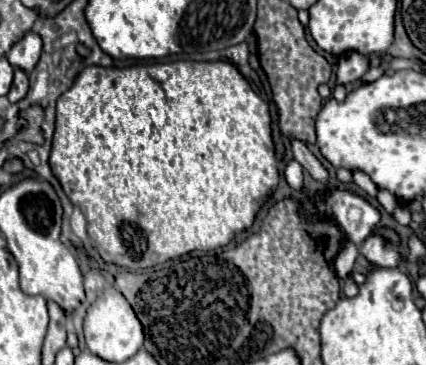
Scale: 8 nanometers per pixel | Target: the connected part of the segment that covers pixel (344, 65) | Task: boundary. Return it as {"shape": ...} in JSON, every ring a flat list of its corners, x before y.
{"shape":[[344,54,340,56,340,62,338,62,338,70,336,70,336,84,350,84,350,82,356,82,364,76,364,72,368,70,368,60,366,56,362,54]]}

